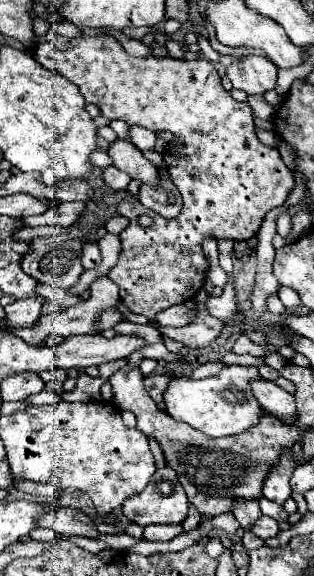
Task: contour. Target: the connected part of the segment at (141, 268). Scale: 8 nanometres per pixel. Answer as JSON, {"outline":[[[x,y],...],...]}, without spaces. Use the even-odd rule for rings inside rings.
{"outline":[[[49,32],[49,36],[39,42],[45,48],[33,50],[33,56],[39,62],[65,76],[73,84],[81,88],[81,94],[87,102],[99,106],[101,114],[109,120],[125,120],[127,124],[145,126],[153,132],[171,132],[175,136],[175,144],[165,150],[163,160],[165,168],[169,170],[173,184],[179,188],[183,196],[183,210],[177,218],[165,220],[159,214],[143,208],[143,204],[129,196],[125,198],[117,212],[125,218],[129,218],[129,226],[119,234],[123,250],[119,254],[119,260],[115,268],[107,274],[117,286],[121,300],[129,306],[131,312],[143,314],[149,320],[157,316],[157,312],[181,304],[189,298],[193,298],[203,282],[205,282],[205,270],[207,260],[201,248],[201,242],[205,236],[211,238],[227,238],[227,240],[249,240],[259,232],[259,226],[269,210],[275,210],[285,204],[287,196],[291,194],[295,186],[293,172],[285,166],[285,162],[279,156],[277,148],[269,148],[261,144],[255,136],[253,116],[247,102],[237,102],[223,86],[219,72],[215,66],[203,58],[197,60],[175,60],[175,58],[133,58],[129,56],[123,46],[109,34],[101,36],[79,36],[79,38],[65,38],[55,32]],[[149,216],[153,220],[151,226],[143,228],[139,226],[137,218]]]}

